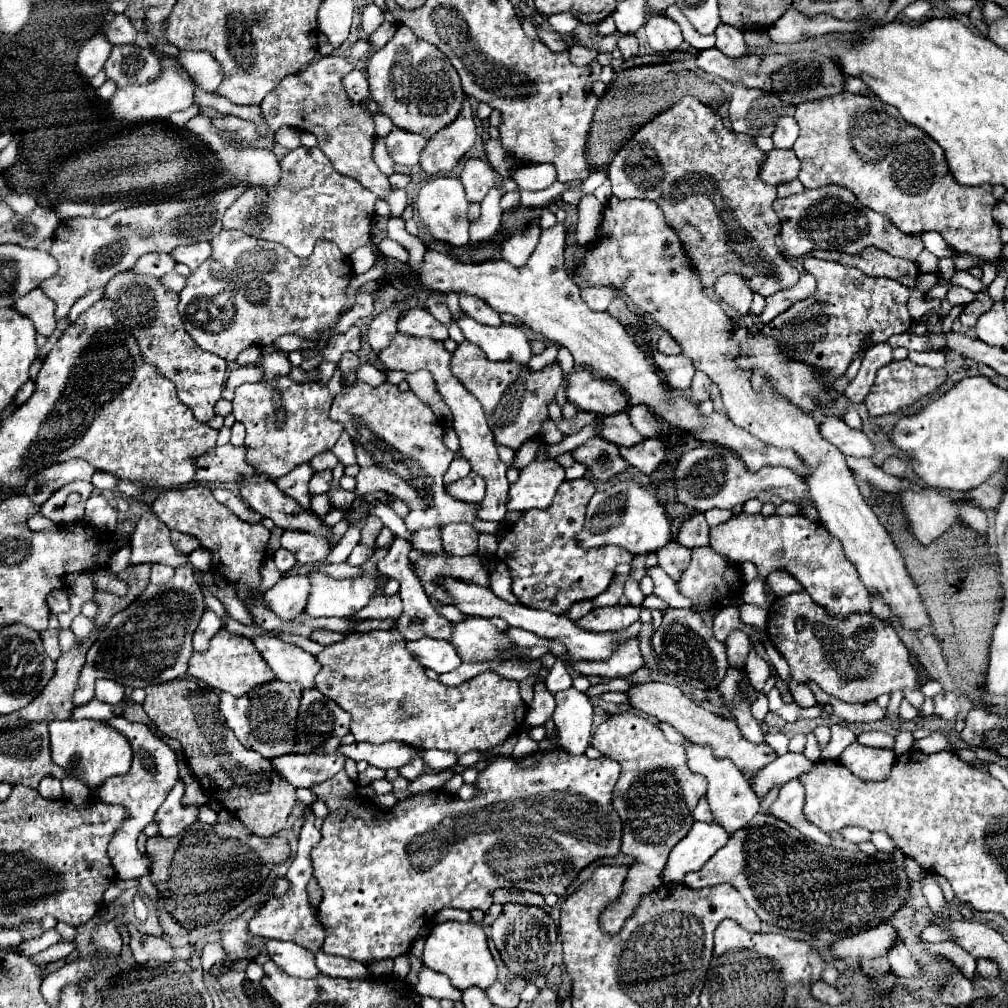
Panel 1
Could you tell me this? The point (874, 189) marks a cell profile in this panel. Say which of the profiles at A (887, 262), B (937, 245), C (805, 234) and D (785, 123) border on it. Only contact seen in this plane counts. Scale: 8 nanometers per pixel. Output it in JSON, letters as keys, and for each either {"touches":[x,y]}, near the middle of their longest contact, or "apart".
{"A":"apart","B":{"touches":[941,238]},"C":{"touches":[866,206]},"D":{"touches":[799,131]}}

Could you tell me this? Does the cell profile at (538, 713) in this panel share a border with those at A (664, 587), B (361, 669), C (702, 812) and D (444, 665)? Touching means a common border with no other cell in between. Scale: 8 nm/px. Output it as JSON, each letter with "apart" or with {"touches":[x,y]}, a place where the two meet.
{"A":"apart","B":{"touches":[525,716]},"C":"apart","D":"apart"}

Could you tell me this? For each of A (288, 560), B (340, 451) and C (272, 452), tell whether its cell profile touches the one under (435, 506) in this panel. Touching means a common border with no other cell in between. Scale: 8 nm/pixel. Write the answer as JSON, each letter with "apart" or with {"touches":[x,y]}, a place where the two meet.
{"A":"apart","B":{"touches":[352,443]},"C":{"touches":[334,419]}}

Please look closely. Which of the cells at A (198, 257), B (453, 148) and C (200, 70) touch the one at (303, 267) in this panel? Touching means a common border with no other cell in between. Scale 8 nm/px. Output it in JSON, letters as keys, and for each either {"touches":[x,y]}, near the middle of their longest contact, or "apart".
{"A":{"touches":[205,259]},"B":"apart","C":"apart"}

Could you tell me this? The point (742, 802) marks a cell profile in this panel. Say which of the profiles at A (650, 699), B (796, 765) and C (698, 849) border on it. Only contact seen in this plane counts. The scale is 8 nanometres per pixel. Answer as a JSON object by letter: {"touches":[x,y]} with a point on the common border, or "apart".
{"A":{"touches":[720,758]},"B":{"touches":[754,790]},"C":{"touches":[722,827]}}

